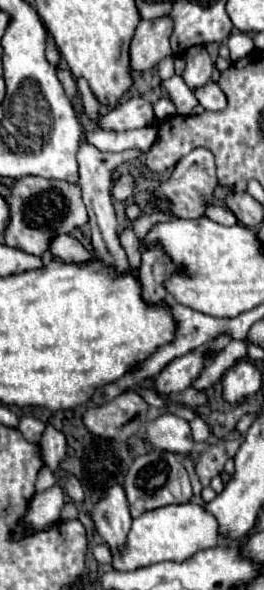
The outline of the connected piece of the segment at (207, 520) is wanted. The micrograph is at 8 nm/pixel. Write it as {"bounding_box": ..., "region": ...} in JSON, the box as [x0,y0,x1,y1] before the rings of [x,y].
{"bounding_box":[111,503,219,571],"region":[[[183,503],[183,505],[167,505],[161,509],[153,509],[133,519],[131,531],[127,535],[125,545],[111,549],[113,569],[117,571],[135,571],[139,567],[147,567],[161,561],[185,561],[193,557],[201,549],[211,549],[219,545],[217,519],[209,515],[201,505]]]}

